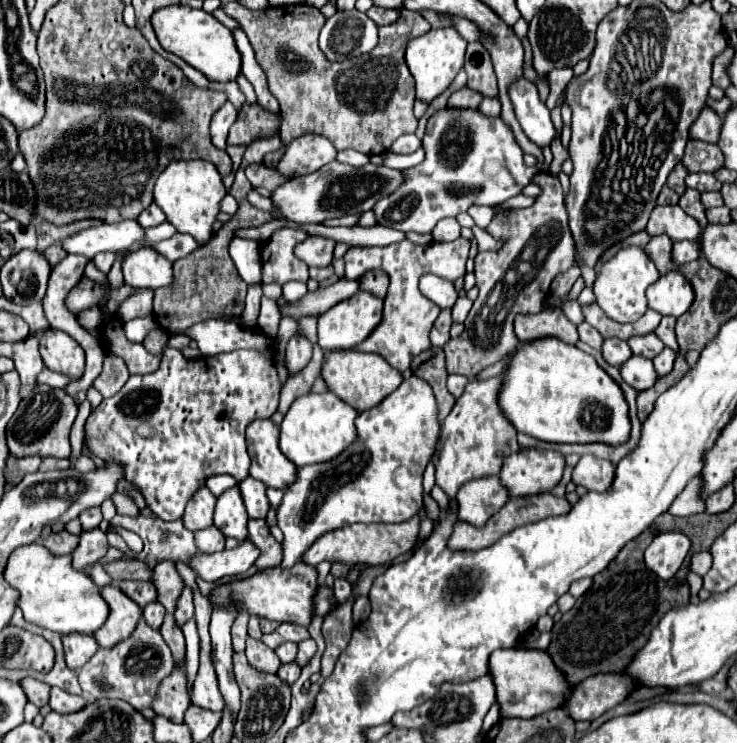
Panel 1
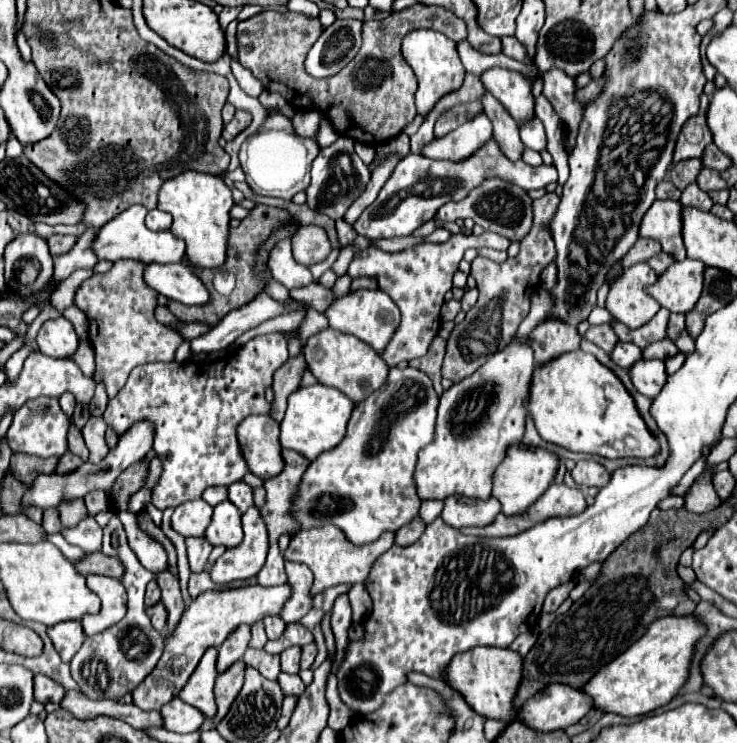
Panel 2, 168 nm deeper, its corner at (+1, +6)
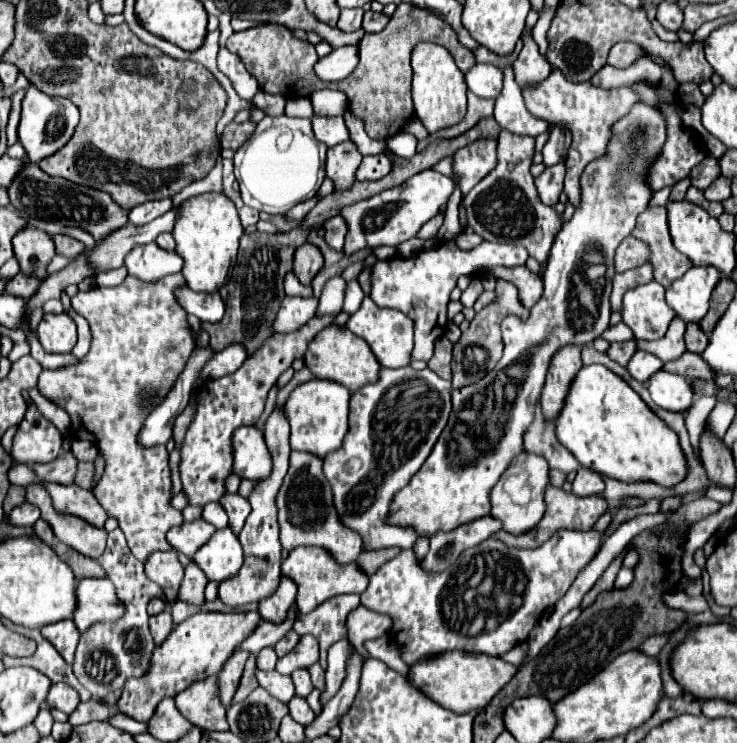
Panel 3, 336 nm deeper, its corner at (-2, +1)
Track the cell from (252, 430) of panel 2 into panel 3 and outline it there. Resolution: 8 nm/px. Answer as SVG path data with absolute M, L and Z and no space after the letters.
M240 427L232 435L234 443L234 467L232 471L242 479L260 481L272 471L272 455L264 443L264 435L258 427Z

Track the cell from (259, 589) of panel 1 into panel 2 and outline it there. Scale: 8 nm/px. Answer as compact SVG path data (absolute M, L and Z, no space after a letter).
M245 586L235 590L221 590L221 592L203 592L199 594L183 612L181 622L177 624L177 630L165 638L165 650L159 658L155 670L137 686L131 696L133 704L141 710L161 710L163 704L167 704L171 698L179 694L179 690L187 684L189 676L197 668L201 656L207 648L219 648L225 638L233 630L237 630L241 624L253 626L257 620L263 620L265 616L275 616L283 608L285 600L291 594L291 586L275 586L275 588L263 588L263 586Z

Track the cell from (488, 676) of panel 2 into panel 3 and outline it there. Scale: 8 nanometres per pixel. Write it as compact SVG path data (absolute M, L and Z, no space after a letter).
M448 651L444 655L438 655L436 659L422 659L420 663L416 663L416 667L410 667L408 681L414 687L426 691L426 695L430 695L430 699L440 703L442 707L452 709L456 713L470 713L488 707L496 691L500 691L516 671L518 669L514 665L506 663L500 657Z

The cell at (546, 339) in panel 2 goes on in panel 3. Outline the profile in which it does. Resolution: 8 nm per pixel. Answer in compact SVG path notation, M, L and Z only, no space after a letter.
M564 345L552 357L540 399L542 413L546 419L554 421L554 417L560 413L564 395L568 393L568 383L572 383L580 367L582 367L582 357L580 357L580 347L576 345Z

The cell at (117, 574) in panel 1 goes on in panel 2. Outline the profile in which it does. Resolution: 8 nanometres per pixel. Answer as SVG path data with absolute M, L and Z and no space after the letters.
M95 552L95 554L85 554L81 560L75 562L79 574L87 576L87 574L103 574L103 576L111 576L111 578L121 578L123 574L123 566L117 558L105 556L103 552Z

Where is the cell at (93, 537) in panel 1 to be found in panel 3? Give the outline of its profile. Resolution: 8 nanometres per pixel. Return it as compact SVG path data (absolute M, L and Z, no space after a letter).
M26 487L26 499L28 503L34 503L40 507L42 517L50 523L58 541L66 543L68 547L92 559L98 559L102 555L106 547L104 529L92 527L90 523L84 523L80 517L68 517L68 515L56 513L48 501L48 493L40 487Z

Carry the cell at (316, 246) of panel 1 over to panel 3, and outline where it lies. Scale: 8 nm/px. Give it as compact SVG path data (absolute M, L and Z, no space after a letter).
M304 243L296 249L294 253L294 273L302 283L310 283L314 275L320 271L324 265L324 257L320 249L312 243Z

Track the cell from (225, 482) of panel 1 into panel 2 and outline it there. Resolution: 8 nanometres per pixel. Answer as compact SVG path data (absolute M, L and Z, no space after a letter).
M217 486L217 488L207 488L201 496L209 506L217 506L219 502L227 500L227 488L225 486Z

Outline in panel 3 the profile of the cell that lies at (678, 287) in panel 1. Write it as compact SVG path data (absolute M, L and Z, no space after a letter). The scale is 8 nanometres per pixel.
M690 267L684 277L666 289L666 303L680 319L698 323L708 311L710 293L718 279L720 271L716 267Z

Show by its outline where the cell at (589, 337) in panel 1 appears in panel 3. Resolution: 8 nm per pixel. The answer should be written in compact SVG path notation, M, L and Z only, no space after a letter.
M624 341L624 343L612 343L606 353L608 353L608 357L610 357L612 361L616 361L616 363L622 365L622 367L626 367L626 363L628 363L628 359L634 355L634 351L636 351L636 343Z

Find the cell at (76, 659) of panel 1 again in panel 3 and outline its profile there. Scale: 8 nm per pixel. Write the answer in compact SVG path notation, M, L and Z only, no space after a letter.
M64 621L64 623L54 623L52 627L42 627L42 635L52 641L56 651L64 657L68 665L74 661L74 651L80 639L80 631L76 629L74 621Z

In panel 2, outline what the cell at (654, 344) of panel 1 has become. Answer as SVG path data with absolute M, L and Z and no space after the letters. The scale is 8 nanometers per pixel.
M671 340L653 342L653 344L649 344L643 350L643 358L659 358L659 360L665 360L665 358L669 358L673 354L679 354L679 348Z

